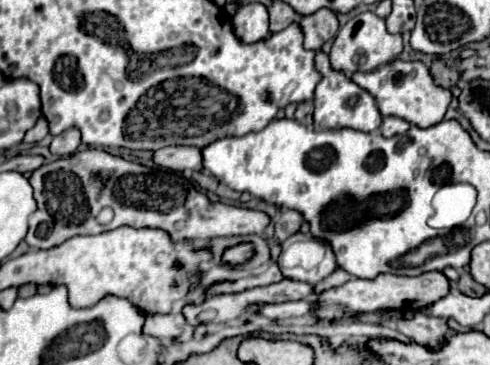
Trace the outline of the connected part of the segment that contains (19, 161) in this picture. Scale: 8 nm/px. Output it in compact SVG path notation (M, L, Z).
M16 155L12 159L6 159L6 169L8 171L20 171L20 173L30 173L36 167L40 167L42 163L36 157L26 157L26 155Z

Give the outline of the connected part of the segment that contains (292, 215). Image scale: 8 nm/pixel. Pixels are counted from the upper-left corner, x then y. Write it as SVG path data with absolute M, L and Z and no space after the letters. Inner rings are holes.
M282 209L278 219L276 219L276 225L274 225L274 237L282 243L284 239L288 239L290 235L294 235L302 225L302 219L300 219L300 213L296 211L288 211L288 209Z

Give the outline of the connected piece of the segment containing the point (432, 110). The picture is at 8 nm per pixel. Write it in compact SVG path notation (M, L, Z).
M396 59L370 73L352 73L350 79L376 99L376 105L380 107L382 115L396 115L396 117L408 119L412 125L418 125L418 127L430 127L432 123L442 121L452 99L448 89L434 85L432 75L428 73L428 67L422 65L420 61Z

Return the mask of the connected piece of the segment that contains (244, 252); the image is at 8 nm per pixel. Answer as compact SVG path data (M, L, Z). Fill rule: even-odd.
M248 243L236 245L224 253L224 261L228 261L228 263L242 263L250 257L252 257L252 245L248 245Z

